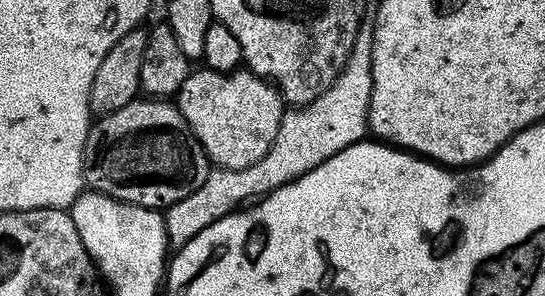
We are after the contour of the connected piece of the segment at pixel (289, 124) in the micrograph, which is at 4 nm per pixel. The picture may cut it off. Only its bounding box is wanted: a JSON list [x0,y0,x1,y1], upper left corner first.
[164,18,373,249]

